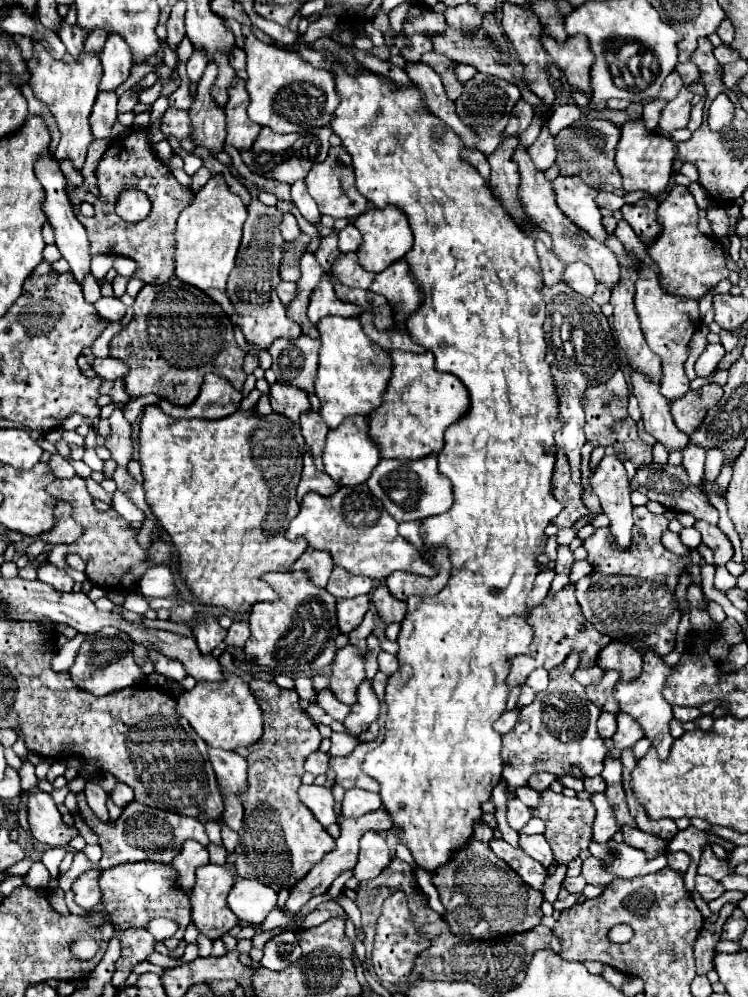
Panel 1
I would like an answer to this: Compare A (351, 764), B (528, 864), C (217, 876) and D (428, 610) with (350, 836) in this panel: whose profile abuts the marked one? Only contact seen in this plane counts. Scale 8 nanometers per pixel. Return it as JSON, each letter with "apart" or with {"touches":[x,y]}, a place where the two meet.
{"A":"apart","B":"apart","C":"apart","D":{"touches":[389,814]}}

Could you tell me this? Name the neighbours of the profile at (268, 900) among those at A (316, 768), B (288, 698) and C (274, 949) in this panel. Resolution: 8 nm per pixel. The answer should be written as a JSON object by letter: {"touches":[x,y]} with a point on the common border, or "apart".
{"A":"apart","B":{"touches":[259,881]},"C":"apart"}

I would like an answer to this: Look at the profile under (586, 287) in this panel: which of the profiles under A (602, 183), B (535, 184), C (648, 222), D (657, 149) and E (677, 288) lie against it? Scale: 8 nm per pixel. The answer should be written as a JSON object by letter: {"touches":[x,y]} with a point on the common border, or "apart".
{"A":"apart","B":{"touches":[587,266]},"C":"apart","D":"apart","E":"apart"}

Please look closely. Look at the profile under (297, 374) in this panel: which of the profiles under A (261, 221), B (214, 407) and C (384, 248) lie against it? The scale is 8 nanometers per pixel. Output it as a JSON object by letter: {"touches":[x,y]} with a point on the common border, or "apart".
{"A":{"touches":[284,338]},"B":"apart","C":"apart"}

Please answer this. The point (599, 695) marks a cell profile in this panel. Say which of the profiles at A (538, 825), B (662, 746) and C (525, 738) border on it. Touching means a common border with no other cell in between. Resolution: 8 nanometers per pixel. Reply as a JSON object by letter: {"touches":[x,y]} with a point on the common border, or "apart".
{"A":"apart","B":{"touches":[615,698]},"C":{"touches":[591,700]}}

